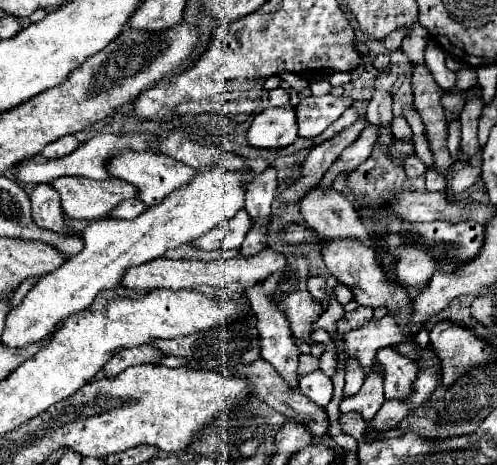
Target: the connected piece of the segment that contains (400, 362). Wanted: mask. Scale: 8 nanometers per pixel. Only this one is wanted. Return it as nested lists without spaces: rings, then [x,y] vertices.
[[[393,348],[379,350],[377,360],[385,366],[385,398],[405,400],[407,396],[411,396],[413,382],[419,374],[419,366]]]

